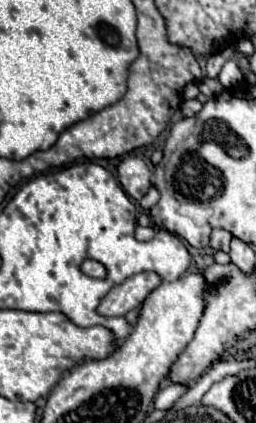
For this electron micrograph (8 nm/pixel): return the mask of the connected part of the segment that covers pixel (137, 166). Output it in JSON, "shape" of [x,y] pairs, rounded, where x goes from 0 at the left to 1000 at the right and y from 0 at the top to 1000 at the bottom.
{"shape":[[[492,371],[461,390],[461,428],[477,447],[531,475],[547,475],[586,447],[586,400],[547,371]]]}

